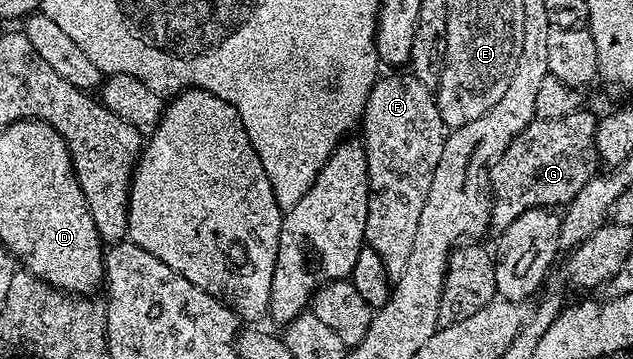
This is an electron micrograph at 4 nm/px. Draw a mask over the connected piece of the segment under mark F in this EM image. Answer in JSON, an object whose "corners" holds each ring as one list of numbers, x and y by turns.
{"corners":[[388,71,385,77,384,74,377,76,368,92,362,129,363,125,362,144,368,168,368,210,364,239,367,248,378,251,389,278,395,279,402,275,410,259,414,235,418,235,418,219,422,219,422,207,426,207,426,195,430,195,430,183,434,183,434,171,438,167,438,159,442,159,446,126,436,106,435,92,411,71]]}

